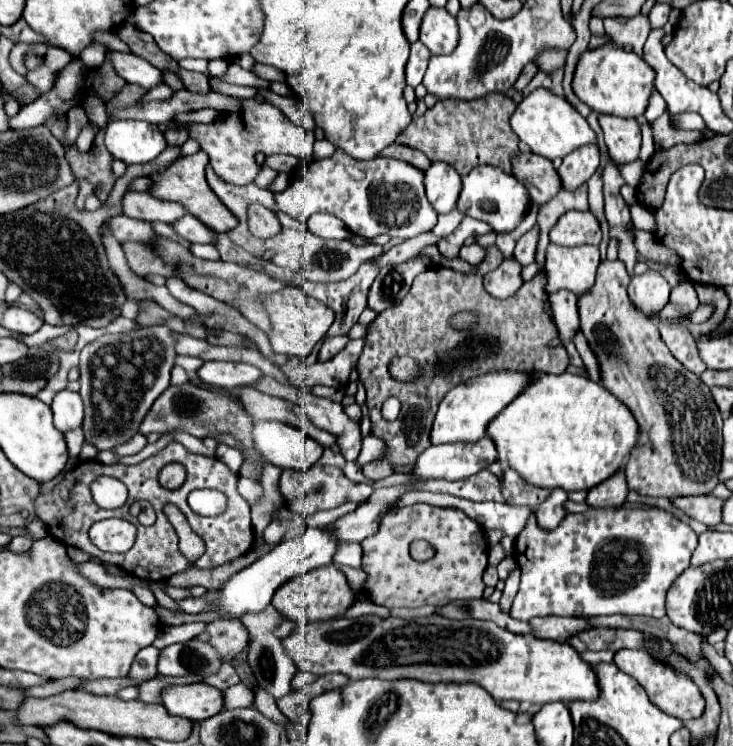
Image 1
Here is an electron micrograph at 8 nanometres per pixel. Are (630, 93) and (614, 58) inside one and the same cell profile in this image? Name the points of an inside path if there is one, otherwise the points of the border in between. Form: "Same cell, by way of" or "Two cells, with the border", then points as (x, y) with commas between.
Same cell, by way of (626, 77)

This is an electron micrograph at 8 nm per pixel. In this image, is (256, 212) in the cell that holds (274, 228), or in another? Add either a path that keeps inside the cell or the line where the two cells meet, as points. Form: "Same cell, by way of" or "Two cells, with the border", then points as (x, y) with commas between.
Same cell, by way of (267, 217)

